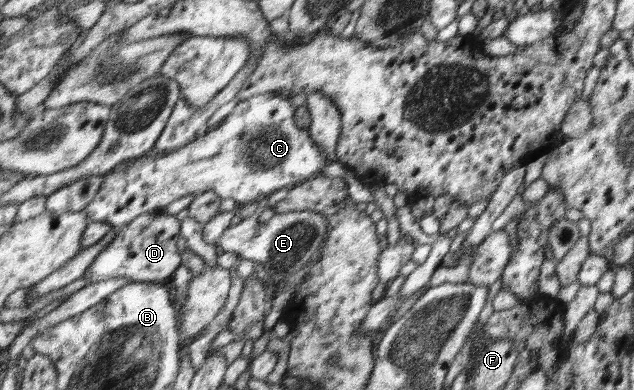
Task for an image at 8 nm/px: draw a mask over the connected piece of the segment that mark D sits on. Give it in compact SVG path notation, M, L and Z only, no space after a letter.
M163 208L145 212L121 226L114 241L100 252L96 260L84 272L88 282L126 277L132 282L167 284L173 272L182 264L177 244L181 222L175 216L163 213Z

